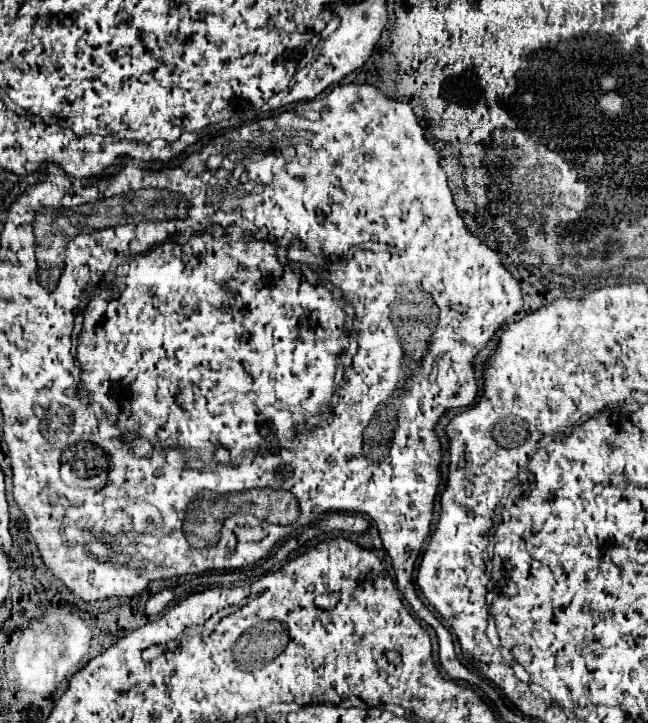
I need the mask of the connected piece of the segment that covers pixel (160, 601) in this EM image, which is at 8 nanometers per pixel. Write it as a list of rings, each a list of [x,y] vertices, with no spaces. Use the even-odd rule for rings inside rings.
[[[161,591],[161,593],[153,595],[153,597],[147,601],[147,607],[145,607],[147,615],[149,615],[149,617],[155,617],[155,615],[163,613],[163,611],[167,609],[167,605],[169,605],[173,599],[175,599],[173,591]]]

